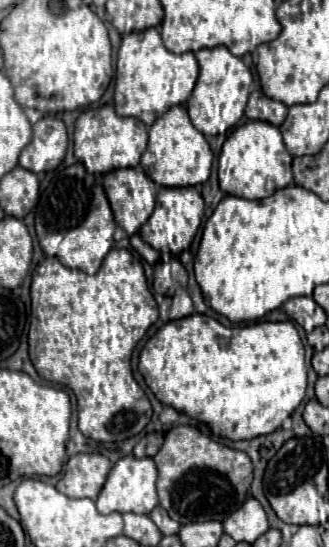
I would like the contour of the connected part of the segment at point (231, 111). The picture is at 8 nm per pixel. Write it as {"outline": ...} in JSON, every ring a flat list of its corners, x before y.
{"outline":[[215,46,215,48,203,48,195,52,197,62,199,62,199,78,197,84,191,92,191,98,187,100,187,110,193,126,203,132,205,136,217,136,217,134,227,134,243,116,247,98,249,98,249,88,253,82,253,74,249,66,239,56,233,56,225,46]]}

